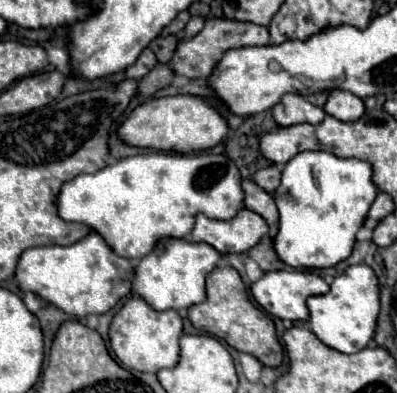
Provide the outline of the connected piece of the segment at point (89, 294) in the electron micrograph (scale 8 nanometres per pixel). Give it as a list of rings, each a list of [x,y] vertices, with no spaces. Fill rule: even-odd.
[[[90,232],[70,246],[54,244],[24,250],[16,266],[16,280],[20,290],[38,294],[70,316],[84,318],[88,314],[108,312],[120,298],[130,292],[132,264],[130,260],[116,256],[100,234]]]

